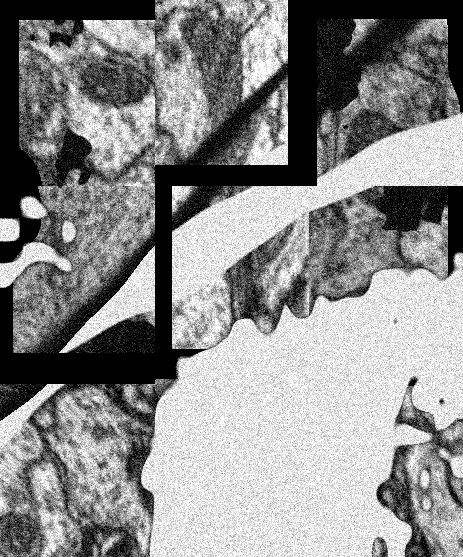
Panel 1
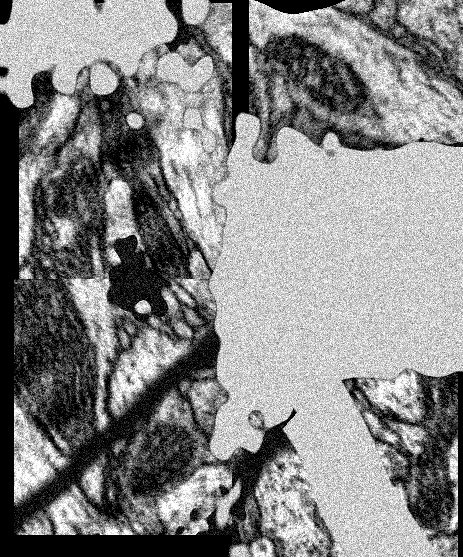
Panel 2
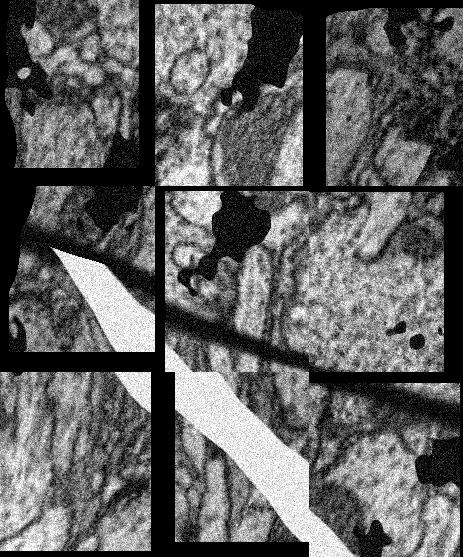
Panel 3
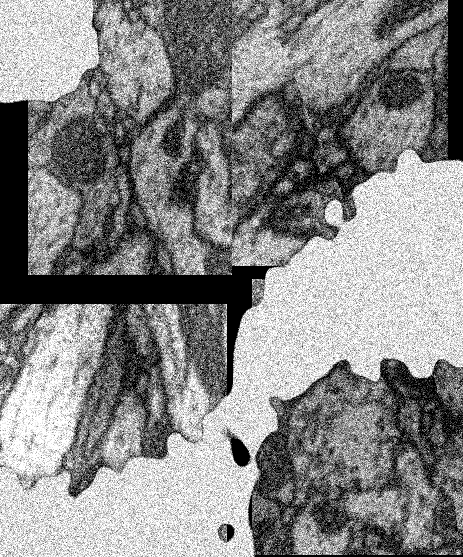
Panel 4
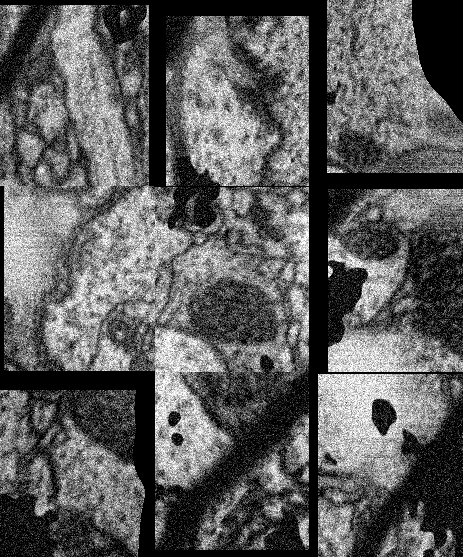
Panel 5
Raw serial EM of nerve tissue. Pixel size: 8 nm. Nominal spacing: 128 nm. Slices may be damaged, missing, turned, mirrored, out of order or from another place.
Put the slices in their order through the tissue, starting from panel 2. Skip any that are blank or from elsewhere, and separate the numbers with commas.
2, 4, 5, 1, 3

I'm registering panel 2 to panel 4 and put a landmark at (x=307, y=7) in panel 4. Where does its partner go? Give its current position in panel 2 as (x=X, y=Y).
(x=412, y=43)

